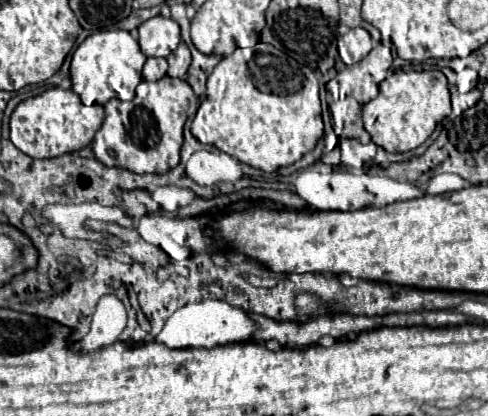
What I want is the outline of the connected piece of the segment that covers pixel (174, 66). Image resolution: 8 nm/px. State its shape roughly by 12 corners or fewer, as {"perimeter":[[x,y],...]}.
{"perimeter":[[180,42],[168,56],[168,76],[184,78],[190,66],[190,50]]}

